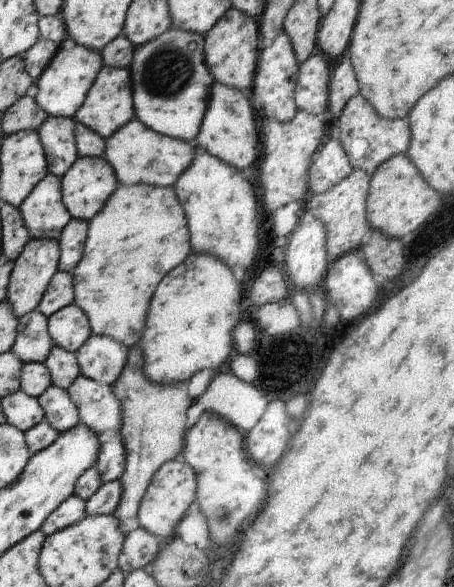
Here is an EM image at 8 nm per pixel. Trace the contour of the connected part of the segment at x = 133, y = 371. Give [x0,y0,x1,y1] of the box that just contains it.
[111,346,193,525]

